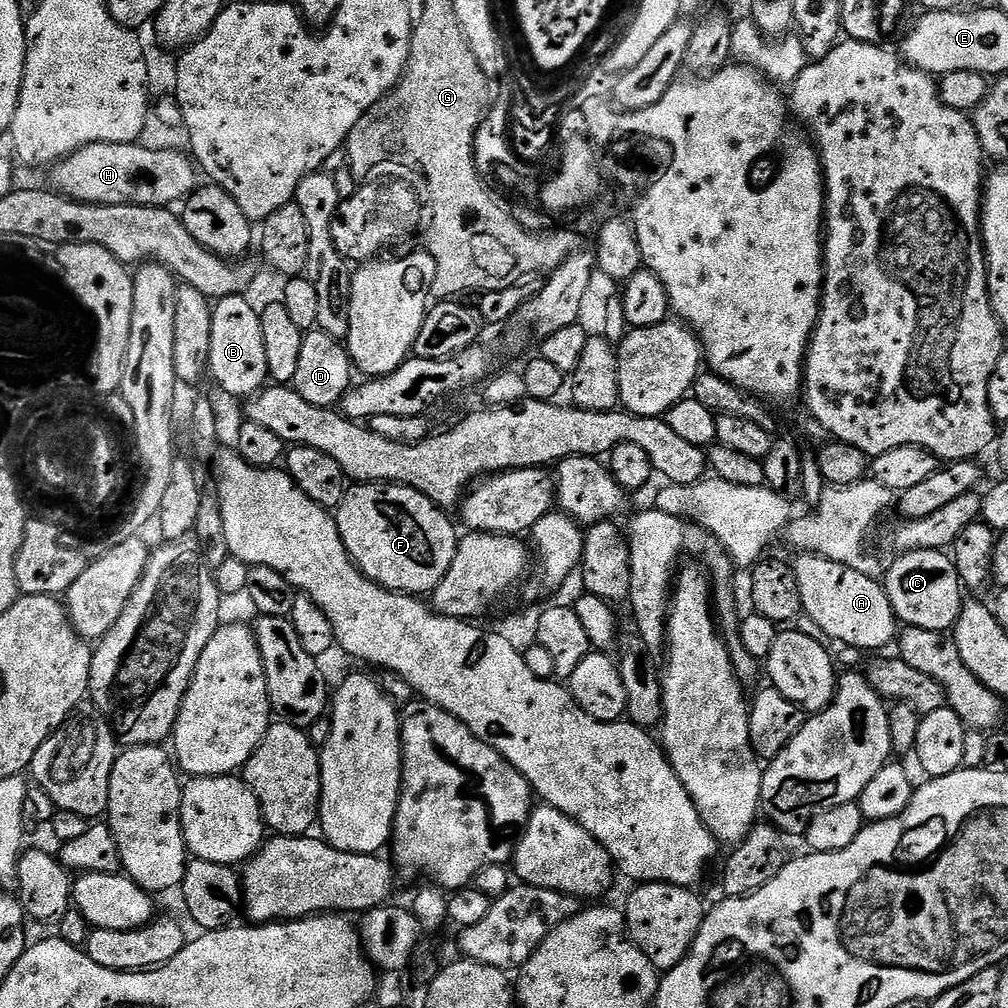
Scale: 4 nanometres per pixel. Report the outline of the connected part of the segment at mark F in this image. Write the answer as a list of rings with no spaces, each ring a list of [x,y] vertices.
[[[356,484],[334,509],[338,534],[366,579],[405,594],[431,594],[442,582],[458,543],[458,531],[445,509],[404,484]]]

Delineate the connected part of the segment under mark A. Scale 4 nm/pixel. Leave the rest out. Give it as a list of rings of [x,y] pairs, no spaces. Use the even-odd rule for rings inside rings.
[[[805,552],[796,557],[794,567],[798,594],[802,594],[803,615],[808,615],[830,639],[837,640],[837,645],[881,650],[897,639],[898,621],[890,606],[888,591],[880,580],[866,578],[849,566],[813,553]]]

